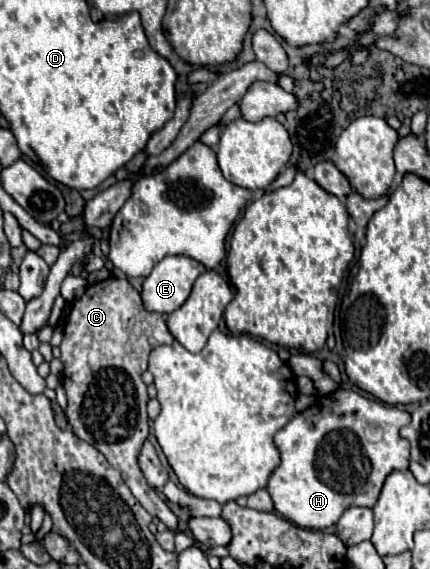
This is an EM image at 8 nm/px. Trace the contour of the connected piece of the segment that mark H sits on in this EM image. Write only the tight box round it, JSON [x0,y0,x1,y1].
[267,388,411,530]

